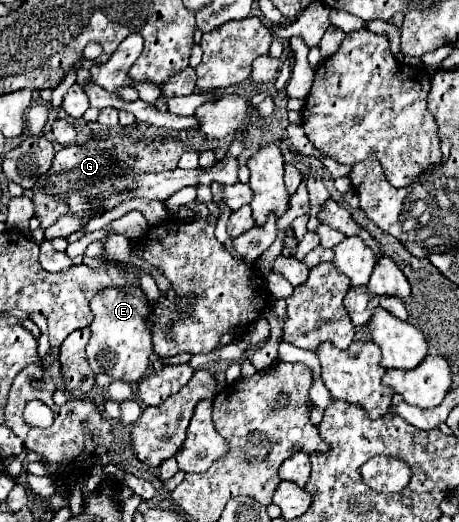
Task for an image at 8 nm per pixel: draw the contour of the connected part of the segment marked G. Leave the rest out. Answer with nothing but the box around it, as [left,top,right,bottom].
[33,132,201,228]

